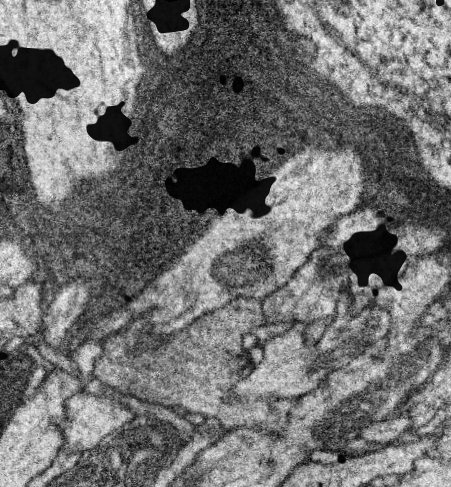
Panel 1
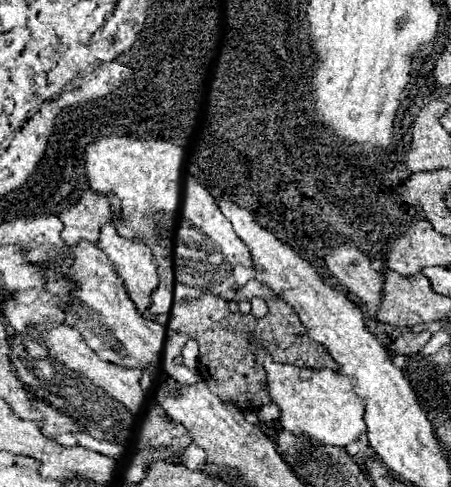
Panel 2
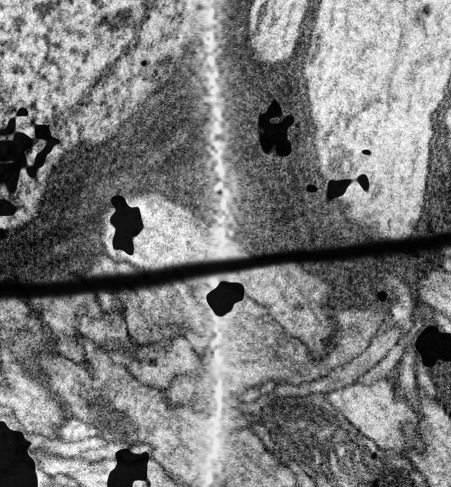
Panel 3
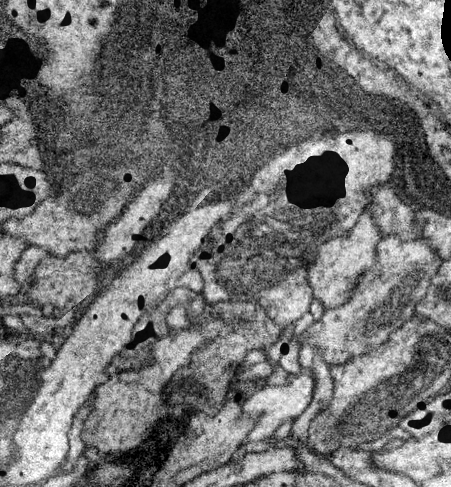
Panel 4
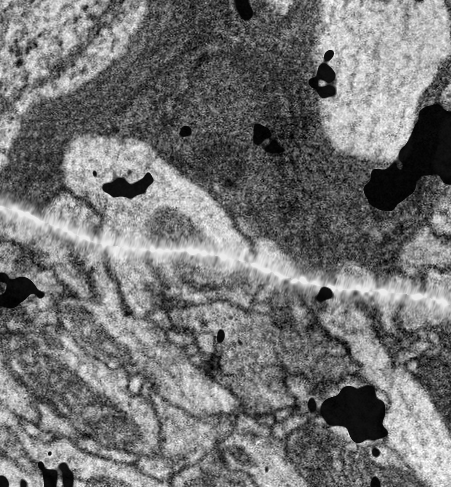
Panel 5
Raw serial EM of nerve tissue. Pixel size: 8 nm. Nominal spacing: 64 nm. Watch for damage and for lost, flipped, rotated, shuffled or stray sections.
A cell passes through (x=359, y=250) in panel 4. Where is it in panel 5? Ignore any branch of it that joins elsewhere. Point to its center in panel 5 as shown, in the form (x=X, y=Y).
(x=141, y=287)

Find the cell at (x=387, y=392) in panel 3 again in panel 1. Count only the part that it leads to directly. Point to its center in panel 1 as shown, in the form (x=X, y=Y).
(x=91, y=418)

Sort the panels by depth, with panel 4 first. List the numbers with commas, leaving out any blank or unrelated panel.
4, 2, 5, 1, 3

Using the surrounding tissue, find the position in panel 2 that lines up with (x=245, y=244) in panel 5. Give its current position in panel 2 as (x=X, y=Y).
(x=246, y=246)

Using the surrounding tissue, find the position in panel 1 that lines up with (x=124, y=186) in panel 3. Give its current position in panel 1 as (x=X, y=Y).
(x=327, y=157)

